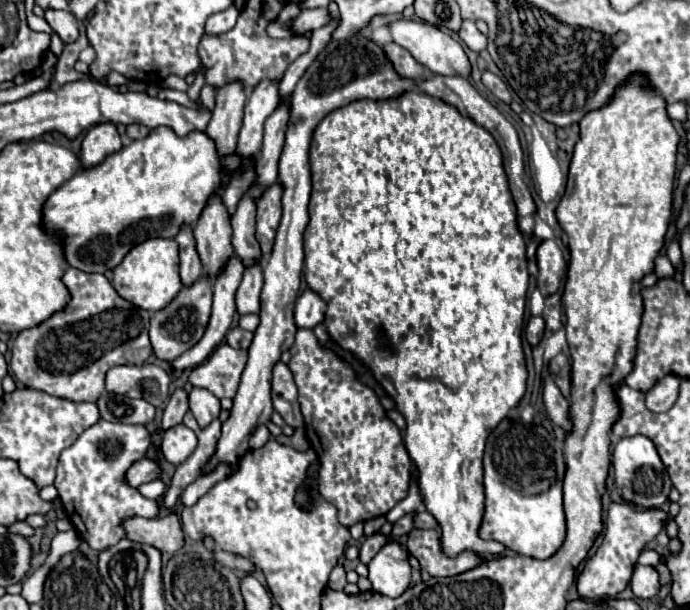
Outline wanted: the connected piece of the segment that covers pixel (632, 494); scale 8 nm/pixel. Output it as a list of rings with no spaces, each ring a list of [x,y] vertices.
[[[644,435],[622,437],[612,451],[612,465],[614,465],[614,475],[616,475],[616,491],[626,503],[638,505],[644,509],[658,509],[668,499],[672,481],[666,473],[664,463],[660,461],[656,453],[654,443],[648,437]]]

